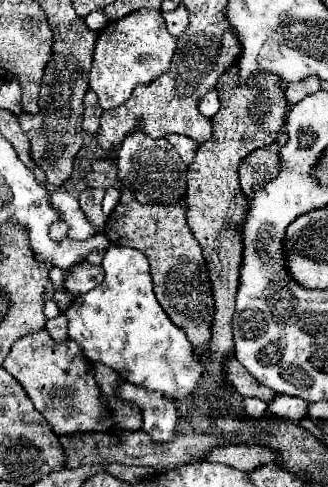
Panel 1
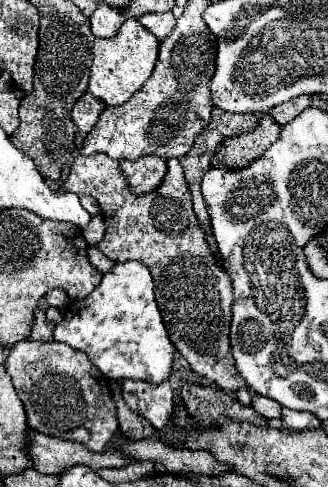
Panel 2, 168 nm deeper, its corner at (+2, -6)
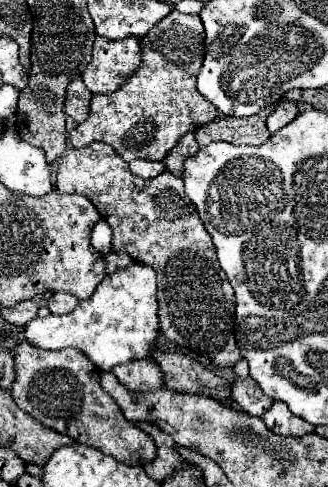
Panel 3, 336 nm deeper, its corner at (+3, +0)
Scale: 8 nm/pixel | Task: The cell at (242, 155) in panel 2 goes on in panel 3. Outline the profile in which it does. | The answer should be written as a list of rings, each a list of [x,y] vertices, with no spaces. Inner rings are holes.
[[[273,106],[261,108],[255,116],[249,116],[249,118],[219,116],[195,132],[197,144],[211,144],[219,140],[231,142],[231,144],[263,144],[271,136],[265,126],[265,120],[271,112],[273,112]]]

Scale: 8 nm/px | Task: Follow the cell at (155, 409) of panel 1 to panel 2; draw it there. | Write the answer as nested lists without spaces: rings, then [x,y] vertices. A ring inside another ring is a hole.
[[[124,380],[126,406],[144,416],[156,430],[162,430],[174,414],[174,392],[168,382],[152,386],[140,380]]]

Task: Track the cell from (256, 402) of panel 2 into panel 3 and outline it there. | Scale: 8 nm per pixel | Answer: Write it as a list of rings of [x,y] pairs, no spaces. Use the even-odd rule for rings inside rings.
[[[235,376],[229,382],[229,388],[231,388],[231,400],[237,402],[251,416],[263,416],[263,412],[267,412],[267,408],[273,402],[269,396],[265,396],[265,392],[251,376],[247,378]]]

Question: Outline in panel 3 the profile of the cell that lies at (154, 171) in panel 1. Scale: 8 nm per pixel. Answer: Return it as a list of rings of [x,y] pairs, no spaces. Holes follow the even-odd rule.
[[[133,160],[129,162],[129,168],[135,176],[141,176],[141,178],[155,178],[165,170],[163,162],[147,162],[147,160]]]

